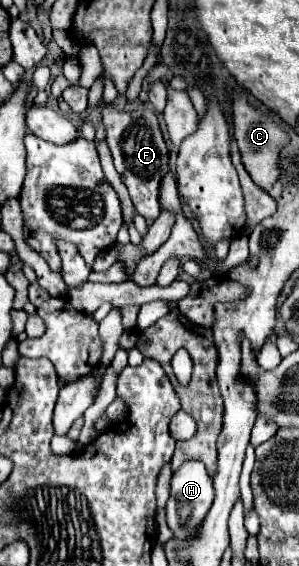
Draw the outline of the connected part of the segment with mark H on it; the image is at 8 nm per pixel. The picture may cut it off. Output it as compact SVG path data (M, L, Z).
M187 460L185 464L181 464L171 478L171 496L167 502L167 522L169 528L173 530L173 536L193 536L193 532L197 530L197 526L203 522L205 514L209 512L213 504L213 478L209 476L209 472L205 470L205 464L197 462L197 460Z

